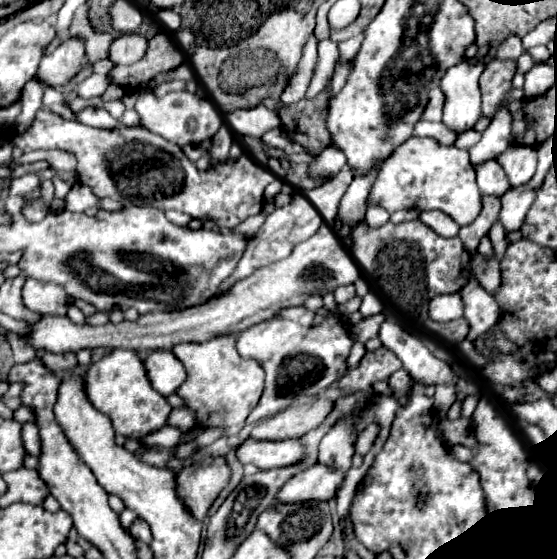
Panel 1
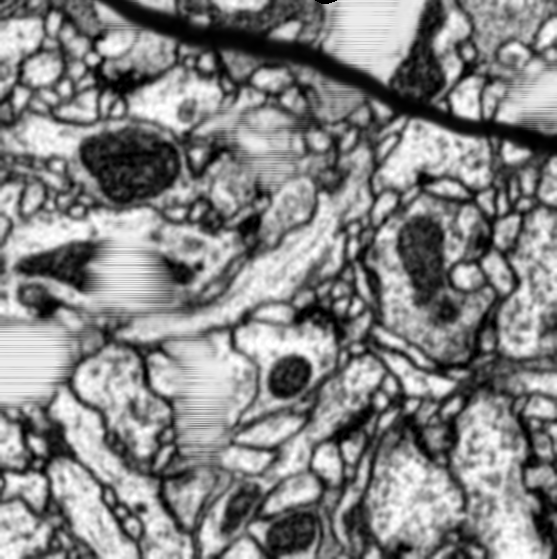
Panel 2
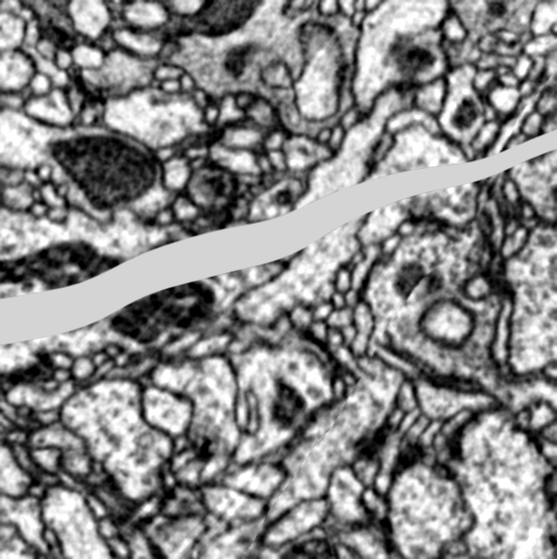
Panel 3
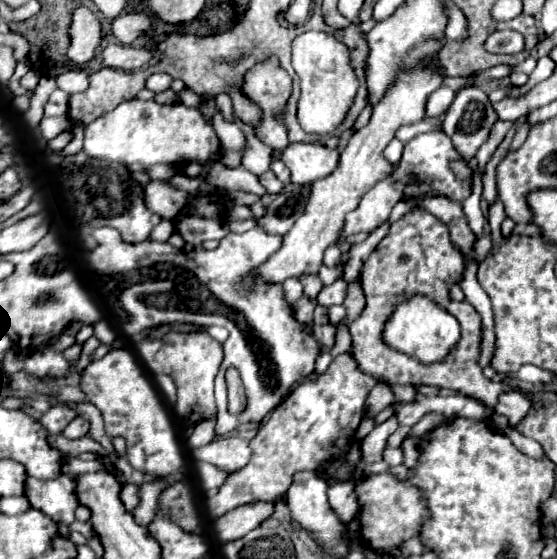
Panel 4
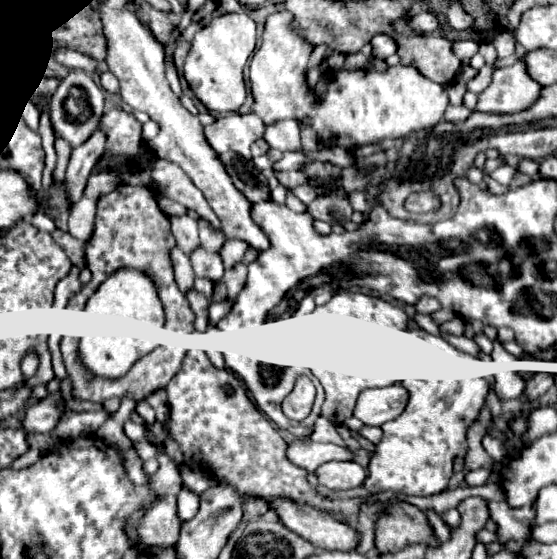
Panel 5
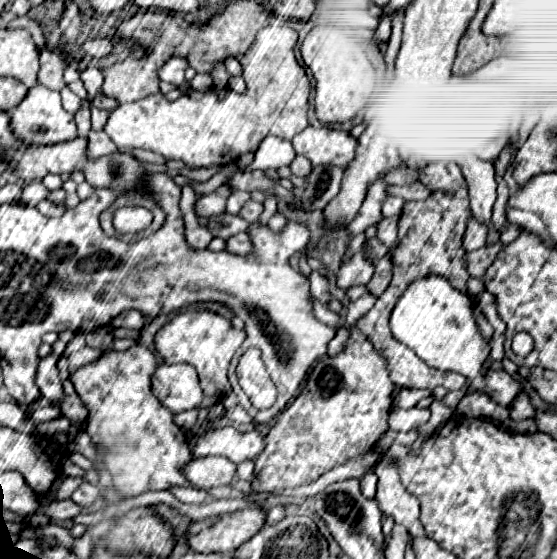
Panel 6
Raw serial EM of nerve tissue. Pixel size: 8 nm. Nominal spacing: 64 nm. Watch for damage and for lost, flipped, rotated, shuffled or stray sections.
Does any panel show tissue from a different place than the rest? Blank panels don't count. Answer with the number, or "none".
none

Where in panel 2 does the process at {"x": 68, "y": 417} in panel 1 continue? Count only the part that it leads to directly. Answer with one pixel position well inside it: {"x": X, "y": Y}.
{"x": 165, "y": 548}

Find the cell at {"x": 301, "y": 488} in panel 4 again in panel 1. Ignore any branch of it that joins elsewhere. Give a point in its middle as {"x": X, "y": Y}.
{"x": 338, "y": 447}

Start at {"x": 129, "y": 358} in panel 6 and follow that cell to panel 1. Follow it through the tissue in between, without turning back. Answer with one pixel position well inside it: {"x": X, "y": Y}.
{"x": 118, "y": 384}

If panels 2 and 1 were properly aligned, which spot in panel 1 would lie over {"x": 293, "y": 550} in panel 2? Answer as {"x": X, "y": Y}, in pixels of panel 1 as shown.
{"x": 300, "y": 547}

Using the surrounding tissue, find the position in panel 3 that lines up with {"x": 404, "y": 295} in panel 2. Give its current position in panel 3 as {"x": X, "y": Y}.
{"x": 412, "y": 305}

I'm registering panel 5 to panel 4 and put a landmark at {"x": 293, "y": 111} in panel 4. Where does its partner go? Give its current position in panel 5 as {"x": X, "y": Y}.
{"x": 250, "y": 90}

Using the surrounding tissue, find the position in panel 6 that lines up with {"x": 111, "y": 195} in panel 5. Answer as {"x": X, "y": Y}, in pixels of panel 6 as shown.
{"x": 446, "y": 208}

